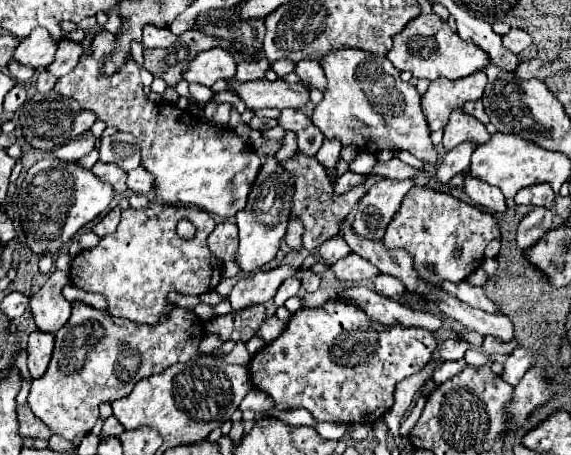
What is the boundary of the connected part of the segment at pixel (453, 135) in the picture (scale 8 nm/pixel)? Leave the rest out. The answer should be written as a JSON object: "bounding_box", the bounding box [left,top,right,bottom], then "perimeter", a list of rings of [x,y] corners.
{"bounding_box":[443,108,491,150],"perimeter":[[[463,108],[451,112],[451,120],[449,120],[449,124],[445,126],[443,132],[445,132],[443,146],[447,150],[455,148],[457,144],[461,144],[465,140],[475,140],[475,142],[483,144],[491,138],[481,122],[471,118],[471,114],[463,114]]]}

